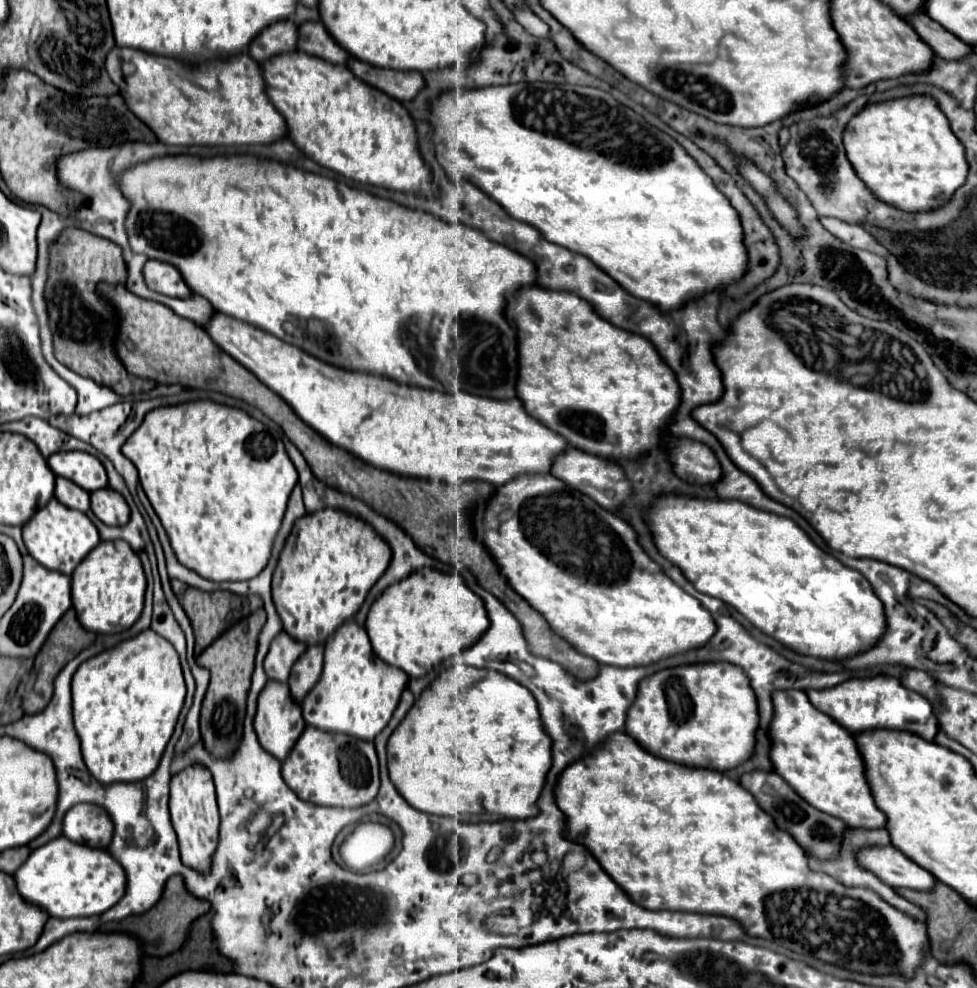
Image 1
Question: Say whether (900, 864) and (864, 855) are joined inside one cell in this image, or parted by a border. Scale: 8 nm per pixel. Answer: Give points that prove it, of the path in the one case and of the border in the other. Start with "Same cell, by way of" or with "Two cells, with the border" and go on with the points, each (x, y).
Same cell, by way of (883, 863)

